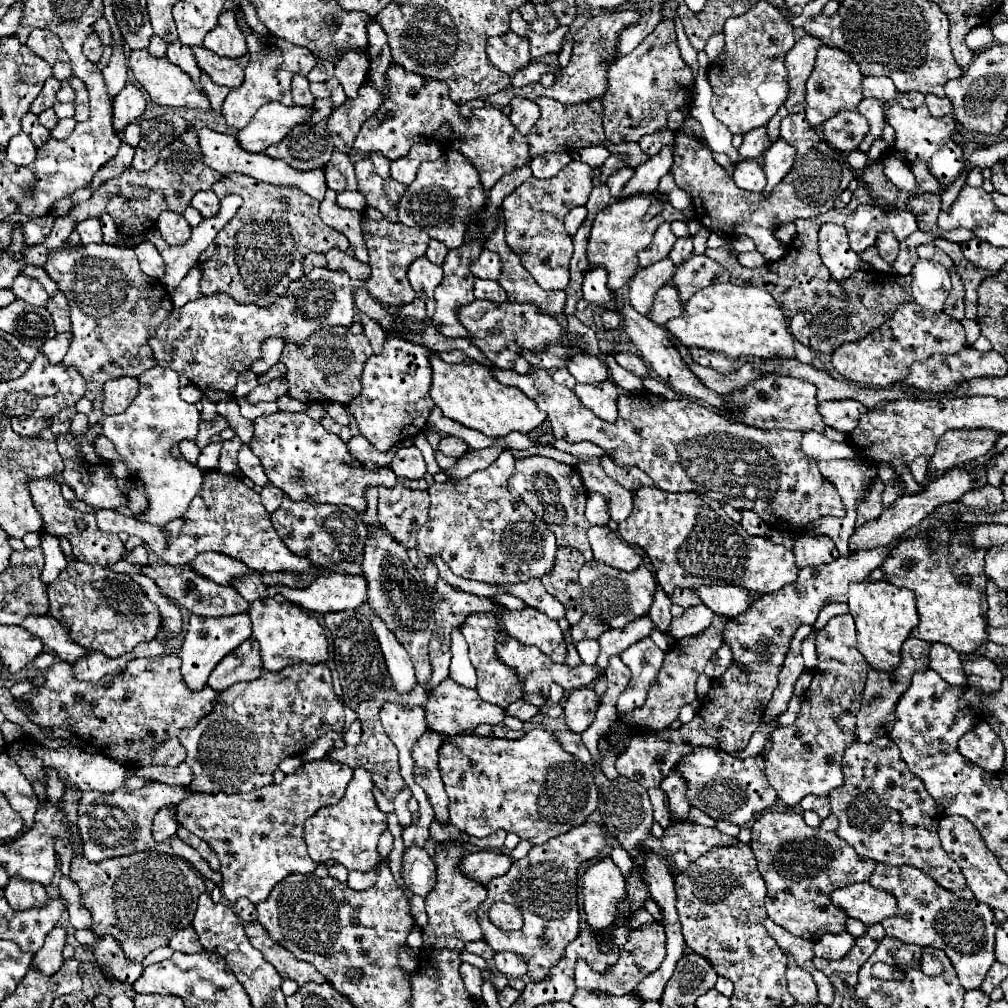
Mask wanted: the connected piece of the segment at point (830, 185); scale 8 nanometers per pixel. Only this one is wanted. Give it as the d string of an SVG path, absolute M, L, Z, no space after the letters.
M804 113L788 115L782 119L780 137L796 149L796 161L792 171L774 187L766 199L762 193L748 193L738 189L732 177L728 177L728 173L718 163L714 163L712 151L698 137L686 135L682 131L674 133L672 175L678 187L690 191L696 219L710 231L722 231L726 235L748 235L766 263L778 261L786 251L784 243L774 237L776 225L796 221L798 217L816 217L832 209L834 199L848 187L850 179L856 177L844 155L832 151L824 141L820 141L820 137L816 137Z

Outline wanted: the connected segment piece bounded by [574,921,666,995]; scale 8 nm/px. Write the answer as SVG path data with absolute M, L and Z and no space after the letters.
M648 923L640 929L634 929L624 945L620 945L620 957L614 965L610 965L604 973L596 973L590 969L590 965L584 959L576 961L574 967L574 983L580 989L586 989L590 993L606 993L606 995L626 995L636 987L646 975L654 973L660 963L666 957L666 935L664 935L664 925L660 923Z

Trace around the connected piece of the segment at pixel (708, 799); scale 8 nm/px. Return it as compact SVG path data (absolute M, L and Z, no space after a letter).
M698 747L680 759L676 763L676 769L686 779L686 799L690 807L704 811L714 821L724 819L734 825L744 825L752 817L760 815L760 811L776 803L776 791L766 781L764 759L760 755L736 759L710 747Z

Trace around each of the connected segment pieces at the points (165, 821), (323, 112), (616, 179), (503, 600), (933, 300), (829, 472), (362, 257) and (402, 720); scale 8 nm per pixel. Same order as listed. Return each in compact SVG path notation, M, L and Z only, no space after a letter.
M168 805L160 809L160 813L154 817L152 823L152 837L154 841L162 843L176 835L176 819L174 819L174 805Z
M316 99L314 105L316 111L310 115L310 123L320 123L324 117L328 119L332 115L332 105L328 105L328 99Z
M622 167L622 169L614 171L614 173L608 177L608 183L606 183L606 185L608 185L612 197L616 197L616 195L620 193L620 189L630 181L632 173L634 173L634 169L630 169L630 167Z
M498 593L498 595L494 595L494 601L496 601L496 603L500 603L500 605L504 605L504 607L506 607L506 609L510 609L510 611L526 607L526 605L524 605L520 599L512 597L510 593Z
M918 259L910 275L914 301L932 313L940 313L950 293L948 269L944 269L940 263Z
M830 459L830 461L818 461L820 471L828 481L836 485L836 489L842 495L846 517L842 519L842 537L848 537L856 529L856 503L864 497L864 493L870 489L872 481L878 475L878 467L866 461L854 461L854 459Z
M326 191L324 201L320 203L320 219L346 235L346 239L350 241L350 247L356 253L356 259L362 263L368 263L368 249L364 245L362 233L360 233L360 215L358 211L348 211L336 205L336 191Z
M386 703L380 711L380 721L384 725L386 735L392 739L392 743L398 747L400 753L400 775L406 781L406 785L416 791L418 785L412 781L412 743L416 743L416 737L426 731L424 711L420 707L404 707L400 703Z

